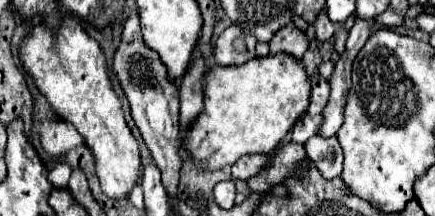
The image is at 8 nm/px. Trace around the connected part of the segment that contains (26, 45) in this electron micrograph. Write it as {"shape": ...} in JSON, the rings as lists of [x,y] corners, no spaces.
{"shape":[[[64,18],[56,32],[44,24],[36,24],[20,42],[20,60],[54,112],[72,122],[84,138],[96,162],[100,190],[110,200],[128,198],[142,176],[140,150],[138,140],[126,124],[122,102],[114,92],[106,56],[98,42],[86,34],[78,18]]]}

